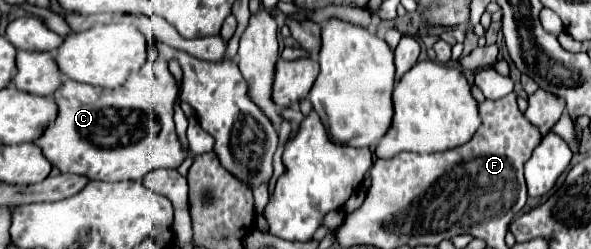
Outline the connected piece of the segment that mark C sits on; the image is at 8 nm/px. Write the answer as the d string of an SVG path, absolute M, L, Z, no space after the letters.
M149 60L119 88L95 88L65 78L61 86L51 94L53 102L57 104L57 118L35 140L35 144L43 150L49 162L59 168L59 172L81 174L89 180L141 180L147 172L157 168L179 168L189 152L183 148L173 124L173 102L177 98L177 92L177 82L169 72L167 62L163 60Z

